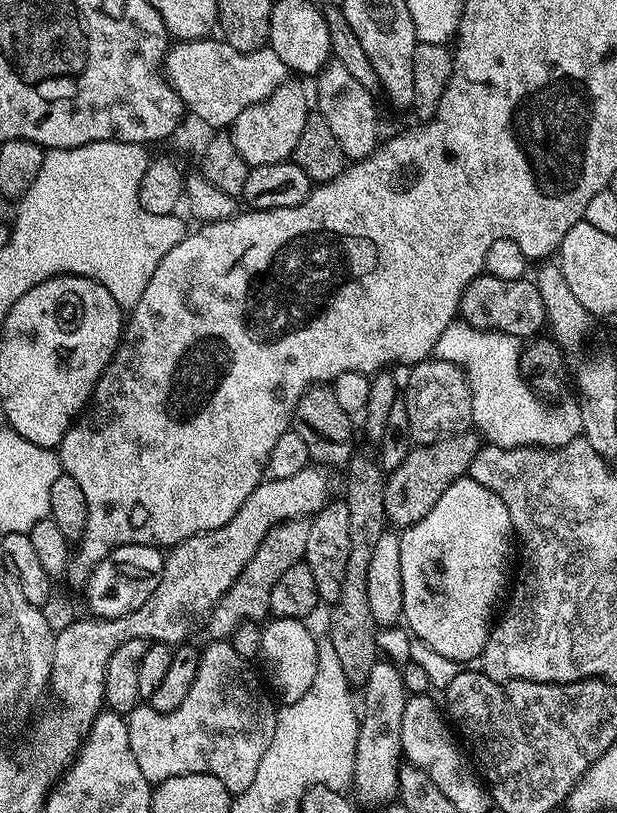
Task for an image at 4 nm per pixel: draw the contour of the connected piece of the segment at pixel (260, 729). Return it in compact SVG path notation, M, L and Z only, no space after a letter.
M212 640L208 645L203 645L198 674L194 674L190 694L186 694L178 710L159 712L150 706L137 706L134 711L127 713L130 750L134 750L134 759L142 774L146 774L149 784L155 786L166 778L182 774L210 774L233 794L245 792L252 785L254 774L258 774L258 765L262 762L262 754L266 754L266 746L270 746L270 738L274 738L278 708L266 691L257 669L255 672L251 666L228 640Z

